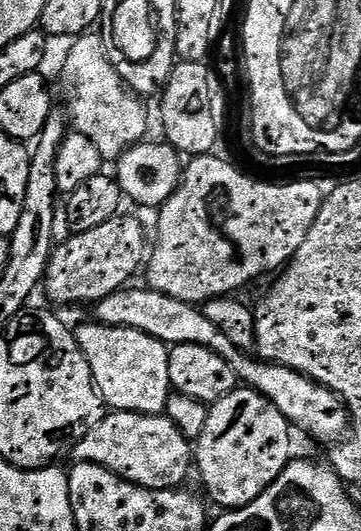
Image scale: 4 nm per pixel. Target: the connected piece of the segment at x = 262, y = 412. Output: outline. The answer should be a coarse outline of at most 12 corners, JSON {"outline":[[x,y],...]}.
{"outline":[[240,386],[208,407],[194,463],[220,509],[293,459],[281,410]]}

